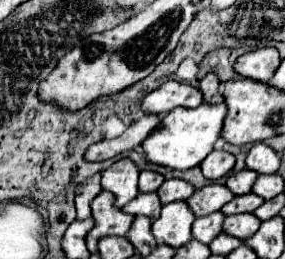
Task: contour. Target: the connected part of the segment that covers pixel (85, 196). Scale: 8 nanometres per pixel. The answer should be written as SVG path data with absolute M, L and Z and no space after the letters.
M96 173L94 177L90 177L88 181L84 181L84 183L78 187L78 193L76 193L78 219L88 219L88 217L92 217L92 215L90 215L90 203L92 203L92 199L102 191L100 179L102 179L102 175Z

